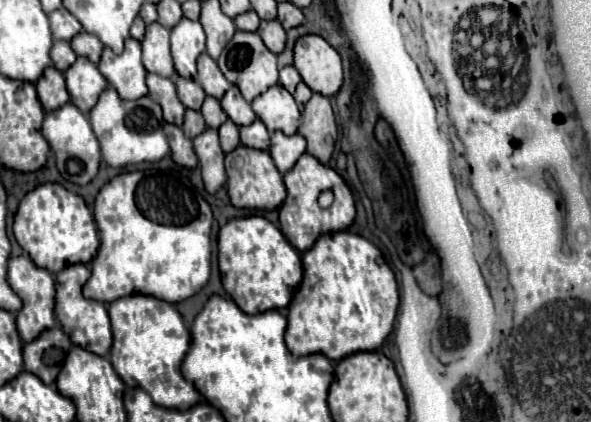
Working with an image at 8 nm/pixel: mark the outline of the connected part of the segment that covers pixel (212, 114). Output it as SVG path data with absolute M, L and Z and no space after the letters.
M206 97L206 99L204 99L204 105L202 105L200 113L204 115L206 125L212 127L212 129L218 129L218 127L228 119L228 115L224 113L220 101L214 99L214 97Z

